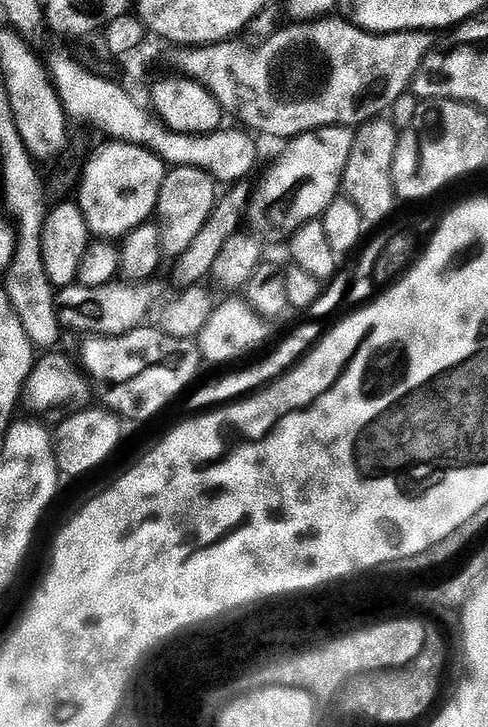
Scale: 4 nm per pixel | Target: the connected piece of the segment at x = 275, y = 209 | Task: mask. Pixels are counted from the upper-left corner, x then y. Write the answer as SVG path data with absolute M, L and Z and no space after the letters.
M331 124L328 128L318 128L315 132L304 132L301 136L293 136L287 141L288 144L271 161L268 173L260 184L260 196L268 203L268 212L272 220L280 228L295 230L305 222L318 220L330 206L330 202L338 199L342 192L346 161L350 158L350 150L354 146L355 131L343 124Z

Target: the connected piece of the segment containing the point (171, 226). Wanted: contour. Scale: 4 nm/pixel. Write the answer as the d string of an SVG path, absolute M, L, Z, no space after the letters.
M177 164L165 171L155 211L160 225L160 242L165 253L179 255L185 252L190 242L194 242L194 238L198 238L198 230L206 226L210 214L216 208L216 188L218 189L218 181L205 168Z

